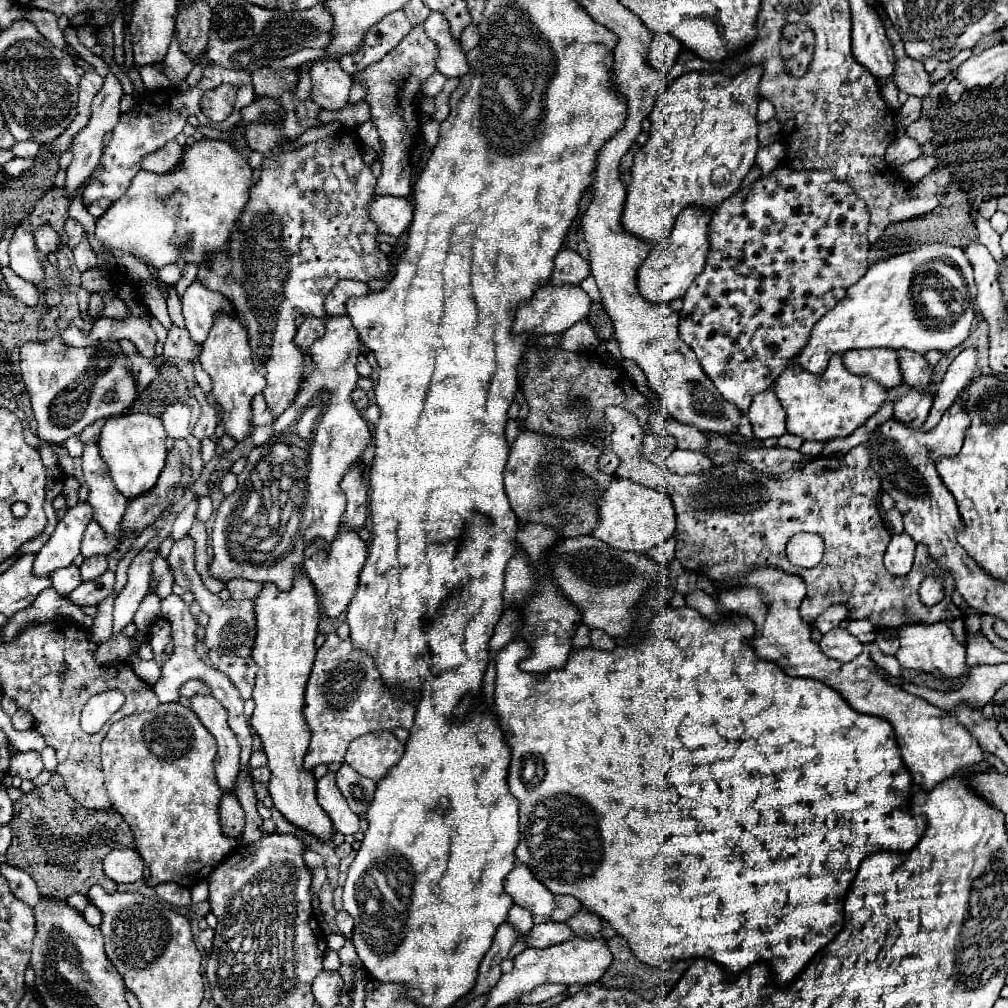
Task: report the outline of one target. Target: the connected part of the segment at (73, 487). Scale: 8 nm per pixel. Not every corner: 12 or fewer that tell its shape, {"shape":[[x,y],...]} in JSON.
{"shape":[[74,476],[64,482],[66,506],[58,510],[62,518],[70,508],[78,504],[80,482]]}

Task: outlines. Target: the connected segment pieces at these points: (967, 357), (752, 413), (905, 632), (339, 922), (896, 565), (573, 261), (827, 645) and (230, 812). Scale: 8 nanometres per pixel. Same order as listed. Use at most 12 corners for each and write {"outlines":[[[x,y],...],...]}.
{"outlines":[[[970,346],[952,360],[936,386],[924,426],[936,426],[978,370]],[[772,388],[754,396],[748,410],[754,436],[778,438],[786,430]],[[946,622],[898,626],[902,668],[958,678],[966,648]],[[340,910],[336,926],[346,938],[352,936],[352,916]],[[894,534],[884,556],[886,570],[906,576],[912,568],[916,542]],[[566,248],[554,260],[550,284],[580,284],[588,260]],[[830,630],[818,642],[822,654],[850,662],[862,644],[848,630]],[[222,792],[220,822],[226,836],[240,836],[244,810],[234,792]]]}

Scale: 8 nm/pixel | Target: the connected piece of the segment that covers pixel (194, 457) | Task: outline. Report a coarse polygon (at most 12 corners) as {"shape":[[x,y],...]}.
{"shape":[[190,436],[192,478],[200,476],[204,466],[200,440]]}

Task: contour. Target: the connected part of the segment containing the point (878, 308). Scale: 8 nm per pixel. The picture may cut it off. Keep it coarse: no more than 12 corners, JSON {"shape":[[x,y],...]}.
{"shape":[[922,244],[868,272],[812,328],[798,354],[822,372],[852,348],[948,352],[975,320],[926,326],[916,268],[944,258]]}

